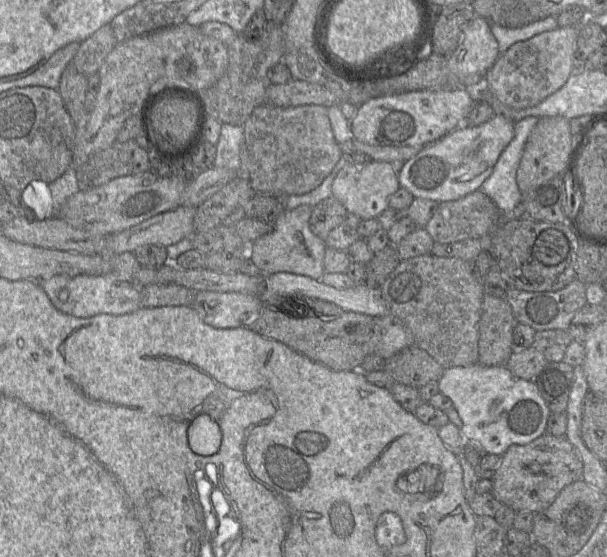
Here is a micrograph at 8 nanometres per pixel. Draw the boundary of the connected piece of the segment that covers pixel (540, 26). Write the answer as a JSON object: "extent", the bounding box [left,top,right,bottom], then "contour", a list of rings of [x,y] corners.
{"extent":[490,16,558,54],"contour":[[[549,16],[521,28],[511,29],[490,25],[490,30],[498,43],[500,54],[504,53],[515,43],[528,40],[536,35],[556,28],[558,28],[556,16]]]}

